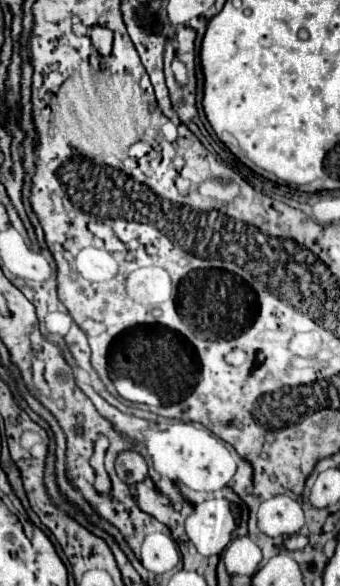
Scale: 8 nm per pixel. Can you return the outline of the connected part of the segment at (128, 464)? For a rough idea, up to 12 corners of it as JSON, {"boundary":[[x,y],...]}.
{"boundary":[[135,449],[117,455],[121,481],[135,485],[147,477],[145,457]]}

